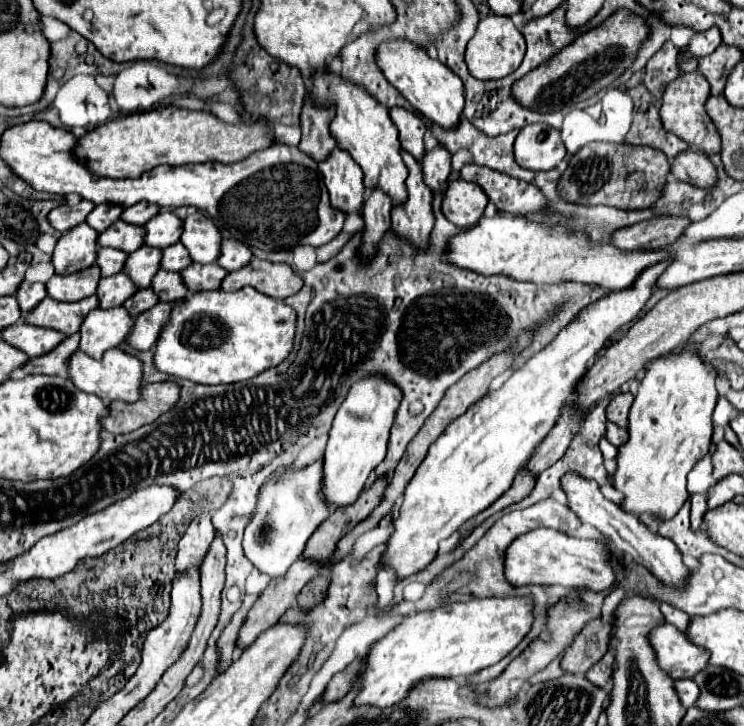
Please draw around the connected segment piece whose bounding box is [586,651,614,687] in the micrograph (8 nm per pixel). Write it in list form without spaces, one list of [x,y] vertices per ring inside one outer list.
[[[608,651],[608,653],[586,673],[586,679],[592,681],[592,683],[598,685],[598,687],[604,687],[604,685],[610,681],[612,665],[614,665],[614,653]]]

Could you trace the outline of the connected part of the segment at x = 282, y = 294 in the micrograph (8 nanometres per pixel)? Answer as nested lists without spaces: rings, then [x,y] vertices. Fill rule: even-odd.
[[[252,259],[242,269],[228,273],[222,279],[220,289],[234,291],[234,289],[240,289],[242,285],[250,285],[256,291],[274,299],[286,299],[302,287],[302,279],[286,263],[270,263],[262,259]]]

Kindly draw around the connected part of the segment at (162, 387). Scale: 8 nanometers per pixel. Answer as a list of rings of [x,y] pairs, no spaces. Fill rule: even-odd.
[[[172,381],[144,385],[136,403],[112,401],[108,407],[110,413],[100,419],[100,425],[104,431],[110,431],[114,435],[136,431],[138,427],[154,421],[158,415],[170,409],[178,401],[178,393],[180,385]]]

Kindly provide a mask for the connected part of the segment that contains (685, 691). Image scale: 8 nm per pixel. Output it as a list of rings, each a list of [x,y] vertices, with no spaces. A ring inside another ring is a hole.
[[[676,681],[674,683],[676,691],[678,691],[678,697],[680,697],[680,703],[688,709],[688,707],[694,707],[698,697],[700,697],[700,689],[694,681]]]

